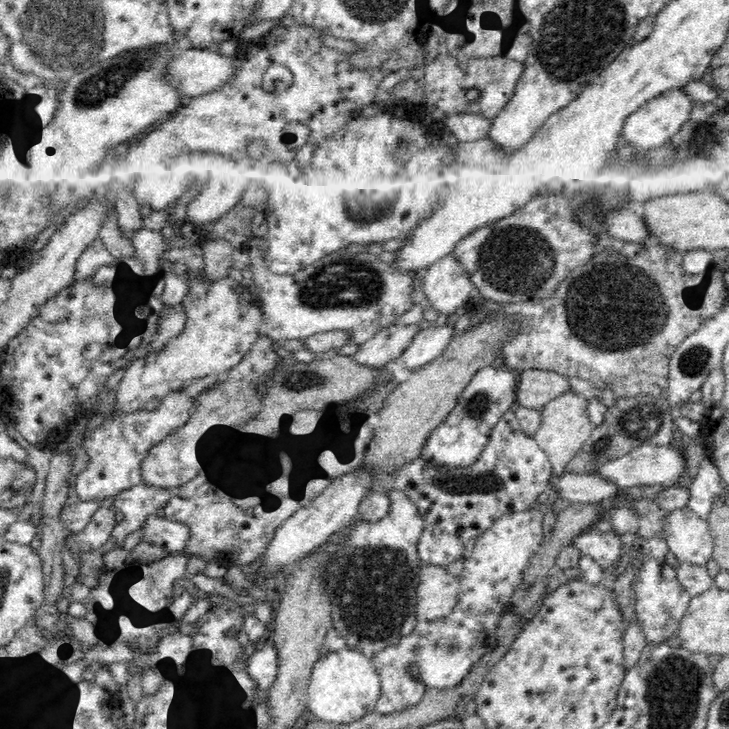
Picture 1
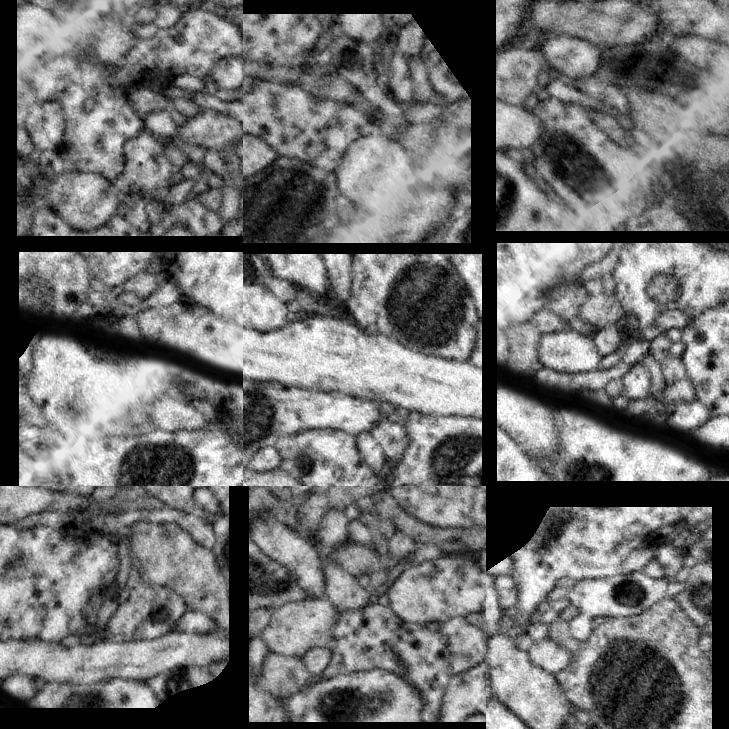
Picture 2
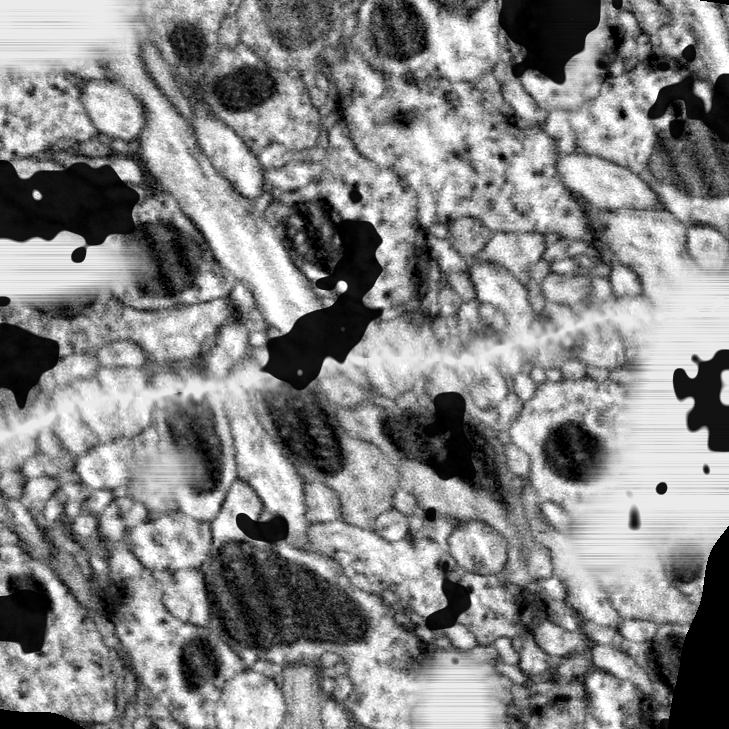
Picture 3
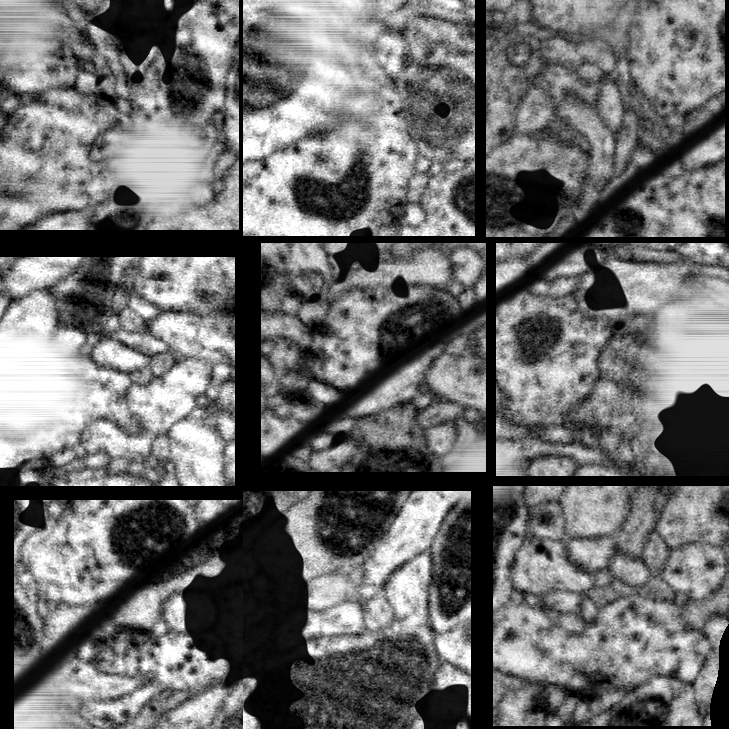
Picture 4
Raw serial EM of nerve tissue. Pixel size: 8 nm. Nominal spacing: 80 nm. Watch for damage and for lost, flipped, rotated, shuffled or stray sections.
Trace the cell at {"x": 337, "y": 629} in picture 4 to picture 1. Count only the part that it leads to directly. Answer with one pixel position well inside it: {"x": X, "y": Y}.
{"x": 222, "y": 535}

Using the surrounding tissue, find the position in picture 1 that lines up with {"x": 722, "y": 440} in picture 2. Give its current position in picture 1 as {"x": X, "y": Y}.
{"x": 44, "y": 269}

